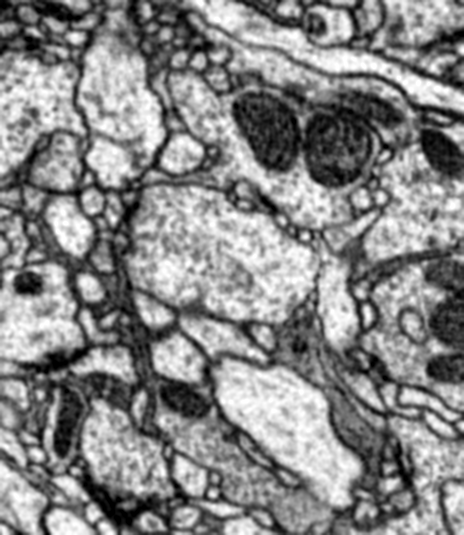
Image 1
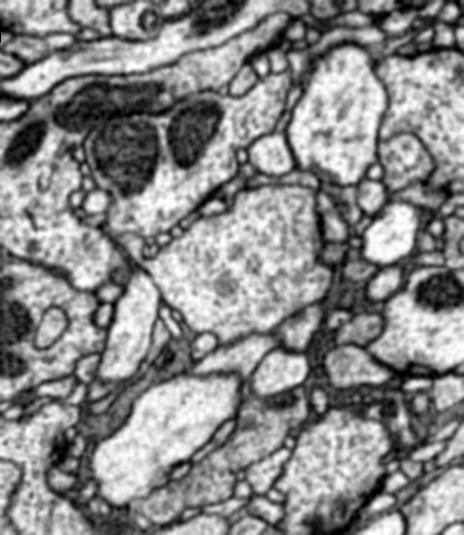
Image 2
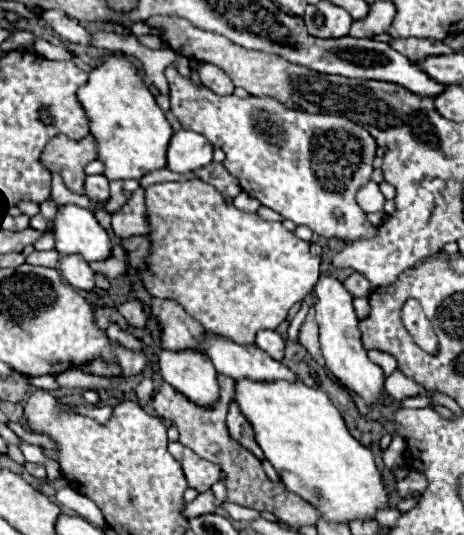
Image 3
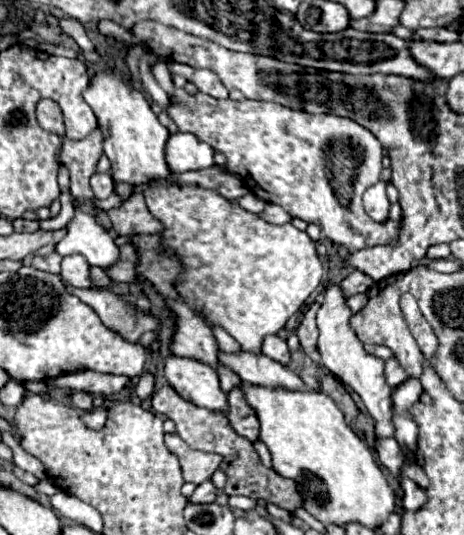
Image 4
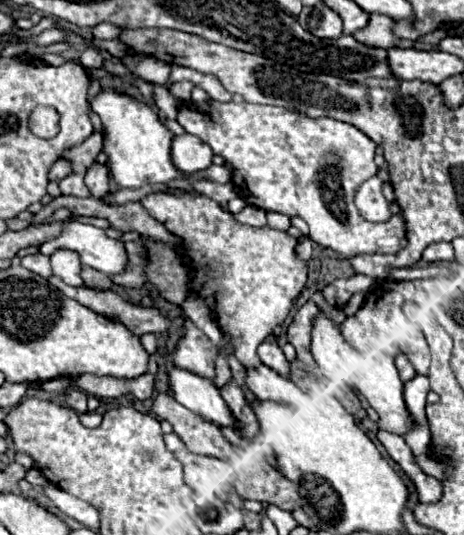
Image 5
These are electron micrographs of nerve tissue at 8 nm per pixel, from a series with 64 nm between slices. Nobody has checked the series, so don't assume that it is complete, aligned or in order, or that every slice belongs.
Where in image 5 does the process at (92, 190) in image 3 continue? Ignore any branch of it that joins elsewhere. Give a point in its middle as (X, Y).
(97, 179)

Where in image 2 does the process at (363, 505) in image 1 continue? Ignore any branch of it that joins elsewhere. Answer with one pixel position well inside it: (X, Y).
(99, 507)

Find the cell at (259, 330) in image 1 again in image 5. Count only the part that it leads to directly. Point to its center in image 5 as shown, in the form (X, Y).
(271, 354)

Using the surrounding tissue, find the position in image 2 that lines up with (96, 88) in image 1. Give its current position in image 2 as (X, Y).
(362, 86)

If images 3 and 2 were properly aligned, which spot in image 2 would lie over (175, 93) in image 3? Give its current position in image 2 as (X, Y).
(281, 94)

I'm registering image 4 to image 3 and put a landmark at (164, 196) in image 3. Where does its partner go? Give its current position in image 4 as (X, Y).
(160, 197)

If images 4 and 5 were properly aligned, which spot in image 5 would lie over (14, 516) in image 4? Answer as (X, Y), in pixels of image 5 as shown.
(13, 512)

